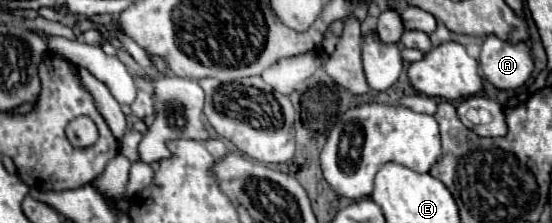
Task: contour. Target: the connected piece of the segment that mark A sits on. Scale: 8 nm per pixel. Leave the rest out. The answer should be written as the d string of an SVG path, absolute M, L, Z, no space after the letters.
M490 34L480 52L484 78L500 90L518 90L530 78L534 62L528 42L510 44Z

